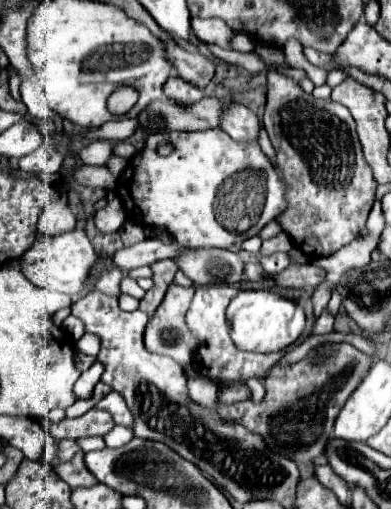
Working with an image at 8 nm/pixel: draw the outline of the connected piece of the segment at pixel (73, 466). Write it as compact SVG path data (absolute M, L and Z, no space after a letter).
M83 452L75 454L69 462L57 462L53 466L53 470L59 474L59 478L63 478L71 488L77 486L93 486L97 484L97 478L87 470L85 462L83 462Z

